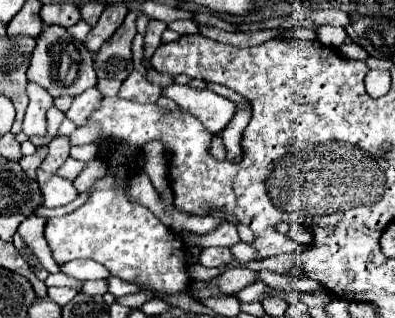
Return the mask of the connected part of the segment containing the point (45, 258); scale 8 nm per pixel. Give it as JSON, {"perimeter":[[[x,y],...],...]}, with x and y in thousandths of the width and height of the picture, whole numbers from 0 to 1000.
{"perimeter":[[[76,676],[76,682],[46,714],[46,733],[51,733],[56,758],[81,783],[81,796],[101,814],[104,833],[124,858],[137,862],[152,852],[152,836],[142,830],[132,802],[127,802],[127,783],[116,777],[111,701],[116,701],[111,682]]]}

